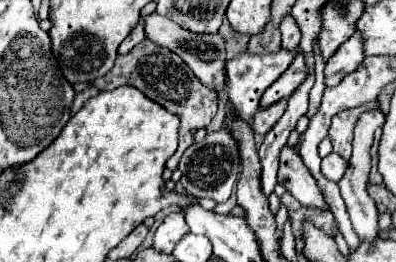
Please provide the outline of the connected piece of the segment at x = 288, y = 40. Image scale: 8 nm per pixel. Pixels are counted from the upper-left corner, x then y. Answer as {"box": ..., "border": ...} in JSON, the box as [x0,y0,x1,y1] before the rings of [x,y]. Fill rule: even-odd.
{"box":[281,16,301,54],"border":[[[287,16],[283,22],[281,22],[281,34],[283,34],[283,48],[289,50],[289,52],[295,52],[299,54],[299,40],[301,40],[301,34],[299,34],[299,28],[295,26],[295,20],[293,16]]]}

